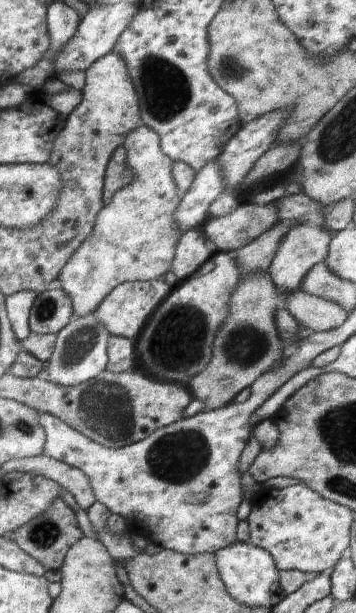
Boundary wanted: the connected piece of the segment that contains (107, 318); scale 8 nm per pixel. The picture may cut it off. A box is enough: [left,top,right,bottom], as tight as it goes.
[95,279,172,341]

